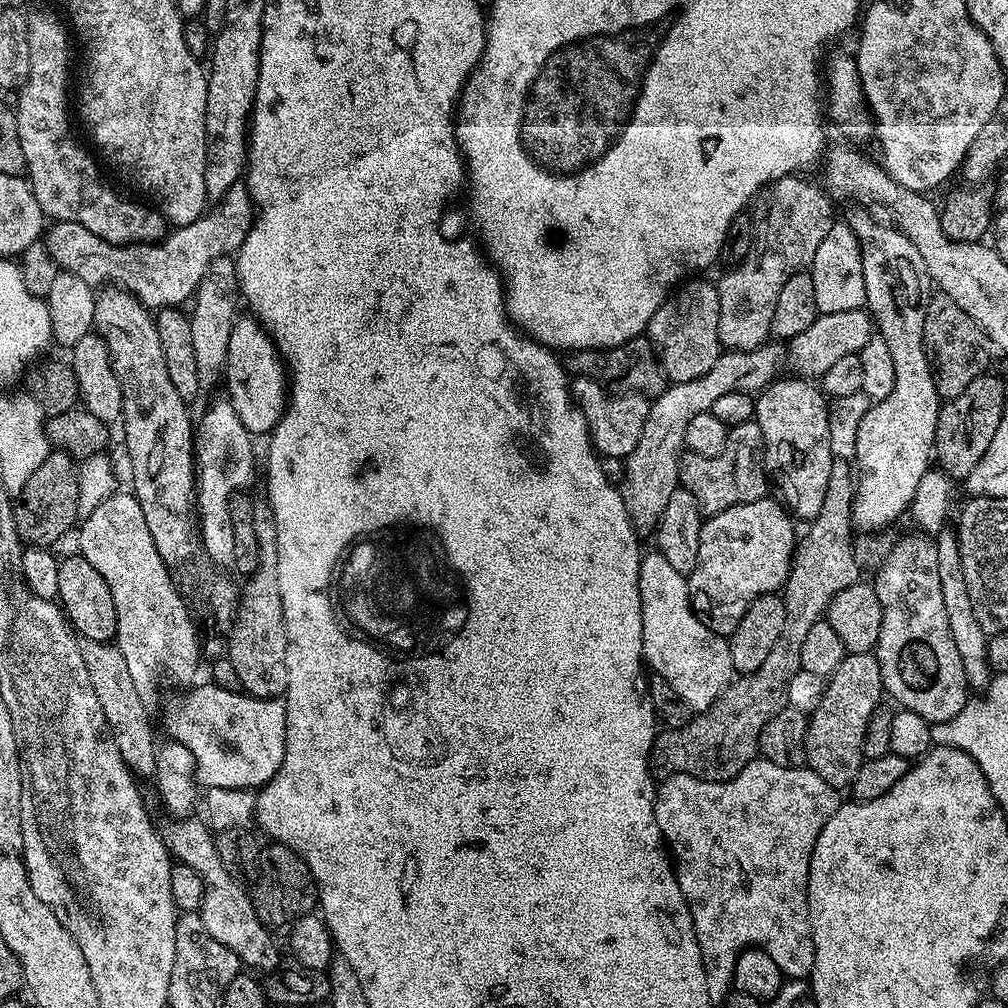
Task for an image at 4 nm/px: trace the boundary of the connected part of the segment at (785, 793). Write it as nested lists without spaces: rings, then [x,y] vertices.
[[[763,758],[751,760],[734,778],[729,780],[700,780],[685,772],[676,772],[672,776],[663,777],[656,789],[654,806],[654,818],[658,822],[658,830],[670,853],[670,859],[676,869],[676,881],[682,890],[682,894],[688,903],[688,909],[692,915],[692,925],[696,927],[696,941],[700,947],[700,953],[704,959],[704,973],[706,974],[706,986],[710,998],[714,1002],[723,1002],[728,993],[733,991],[732,975],[734,966],[738,962],[741,952],[745,948],[763,948],[774,962],[784,971],[785,977],[794,980],[804,980],[811,977],[814,966],[814,942],[812,931],[808,921],[808,875],[810,874],[810,858],[814,846],[818,842],[818,834],[822,826],[836,813],[838,807],[837,789],[831,788],[818,774],[814,774],[811,768],[801,766],[799,768],[787,768],[778,766],[774,762]]]

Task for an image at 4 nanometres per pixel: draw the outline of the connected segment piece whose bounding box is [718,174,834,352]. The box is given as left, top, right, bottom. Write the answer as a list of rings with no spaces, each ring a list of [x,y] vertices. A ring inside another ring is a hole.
[[[793,174],[772,181],[770,188],[776,193],[769,198],[768,209],[764,212],[764,220],[768,223],[764,233],[759,233],[748,256],[718,280],[718,338],[721,349],[749,352],[762,347],[772,336],[774,302],[778,302],[782,286],[786,286],[795,272],[805,271],[811,265],[822,238],[830,234],[834,223],[833,197],[819,183],[807,184],[800,178]]]

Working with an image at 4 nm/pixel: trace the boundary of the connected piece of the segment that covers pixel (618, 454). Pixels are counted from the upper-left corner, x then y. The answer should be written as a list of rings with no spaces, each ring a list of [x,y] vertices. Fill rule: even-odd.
[[[575,377],[571,381],[570,391],[577,408],[586,418],[588,437],[592,439],[592,447],[601,457],[609,456],[617,462],[623,461],[638,446],[638,438],[642,438],[642,426],[646,426],[649,397],[639,394],[613,394],[590,378]]]

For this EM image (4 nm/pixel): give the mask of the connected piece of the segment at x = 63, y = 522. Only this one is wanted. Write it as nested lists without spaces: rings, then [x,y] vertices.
[[[55,449],[46,457],[45,461],[38,467],[38,470],[34,471],[30,480],[26,482],[25,488],[18,495],[18,499],[14,504],[14,522],[21,541],[25,545],[51,549],[53,547],[52,543],[60,539],[72,526],[73,528],[75,527],[80,516],[79,509],[80,482],[77,463],[67,452]]]

